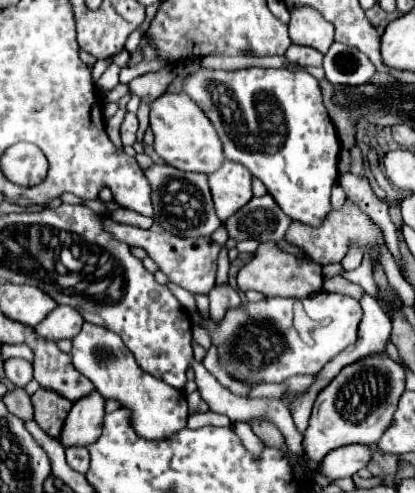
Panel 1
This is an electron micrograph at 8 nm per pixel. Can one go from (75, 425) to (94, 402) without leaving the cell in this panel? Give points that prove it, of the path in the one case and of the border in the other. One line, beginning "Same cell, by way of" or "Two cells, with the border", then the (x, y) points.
Same cell, by way of (79, 421)

